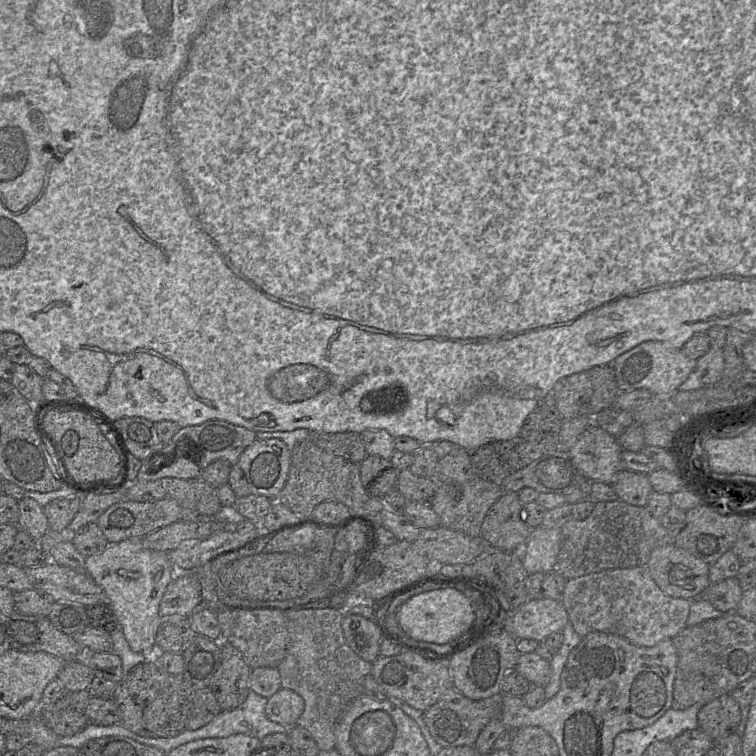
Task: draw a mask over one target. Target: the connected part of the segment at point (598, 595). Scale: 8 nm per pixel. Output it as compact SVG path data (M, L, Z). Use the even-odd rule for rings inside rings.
M646 566L606 569L568 579L561 602L570 623L581 637L593 631L608 632L644 647L675 637L687 626L691 608L691 600L665 594Z

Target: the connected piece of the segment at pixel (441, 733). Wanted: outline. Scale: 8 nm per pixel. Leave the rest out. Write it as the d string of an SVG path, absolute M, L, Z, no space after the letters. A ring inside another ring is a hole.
M452 686L445 691L435 704L424 711L424 721L431 735L440 746L474 746L485 726L495 719L500 719L501 711L501 693L482 700L472 700L462 695Z

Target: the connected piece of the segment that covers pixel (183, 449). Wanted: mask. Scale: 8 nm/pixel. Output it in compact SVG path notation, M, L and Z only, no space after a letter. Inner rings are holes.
M211 419L199 425L180 427L169 442L173 444L174 449L180 451L178 455L189 453L187 457L193 459L203 469L218 459L237 464L242 452L256 439L254 431L225 420Z

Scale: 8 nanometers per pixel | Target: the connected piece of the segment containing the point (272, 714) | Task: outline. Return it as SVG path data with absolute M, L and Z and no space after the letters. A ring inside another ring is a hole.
M280 688L267 700L266 716L283 726L292 727L304 710L303 698L293 690Z

